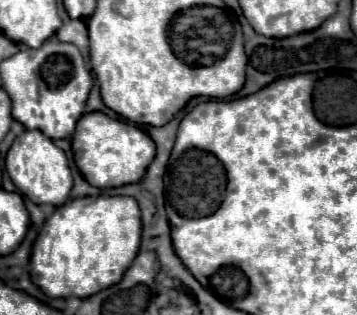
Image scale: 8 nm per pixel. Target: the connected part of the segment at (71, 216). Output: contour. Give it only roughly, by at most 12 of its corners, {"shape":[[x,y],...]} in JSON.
{"shape":[[80,197],[38,233],[48,297],[116,285],[140,247],[134,197]]}

